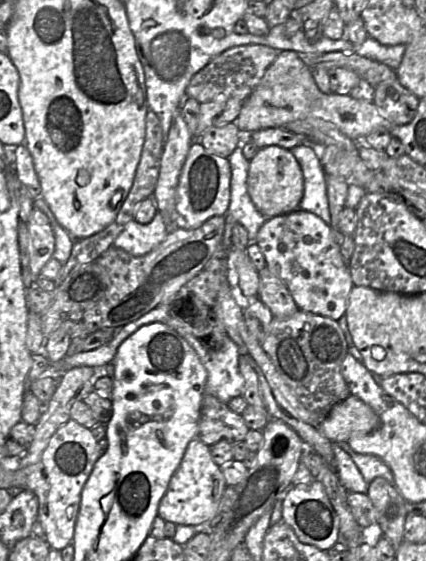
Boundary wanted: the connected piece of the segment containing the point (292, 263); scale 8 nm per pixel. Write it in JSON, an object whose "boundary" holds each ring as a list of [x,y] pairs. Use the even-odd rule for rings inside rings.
{"boundary":[[[297,209],[295,211],[268,218],[257,234],[259,246],[266,261],[266,267],[288,288],[300,310],[338,320],[345,315],[349,293],[354,286],[348,263],[340,250],[340,242],[334,236],[330,225],[317,215]]]}

